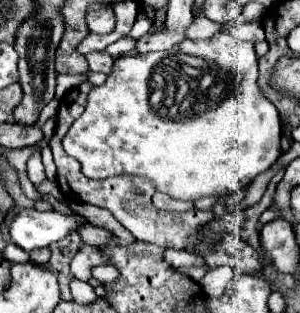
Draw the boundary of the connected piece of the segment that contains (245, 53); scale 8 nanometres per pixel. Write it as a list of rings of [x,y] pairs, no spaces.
[[[220,33],[214,35],[210,39],[204,41],[190,41],[184,39],[182,43],[178,43],[176,47],[168,49],[168,51],[158,51],[158,53],[146,53],[146,55],[132,55],[132,57],[122,57],[114,63],[112,73],[108,75],[106,83],[102,85],[94,85],[88,93],[88,105],[84,109],[84,113],[72,123],[70,131],[64,135],[62,139],[62,147],[64,151],[78,159],[82,165],[82,173],[90,179],[108,179],[114,175],[144,175],[150,177],[158,191],[174,197],[174,199],[184,199],[184,201],[196,201],[200,197],[216,197],[220,191],[228,191],[228,193],[240,193],[242,189],[246,189],[246,185],[260,175],[262,171],[266,171],[280,155],[280,137],[282,137],[282,129],[280,129],[280,117],[278,117],[278,109],[272,105],[272,101],[268,101],[260,87],[256,93],[256,81],[258,81],[258,55],[254,51],[254,45],[248,41],[240,41],[234,39],[230,33]]]

